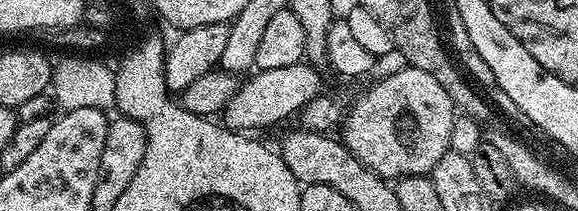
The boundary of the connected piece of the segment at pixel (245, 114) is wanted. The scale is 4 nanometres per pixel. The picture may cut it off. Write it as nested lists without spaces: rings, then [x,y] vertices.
[[[307,61],[284,65],[282,69],[256,70],[240,82],[231,100],[223,106],[222,126],[240,133],[259,133],[255,131],[283,123],[290,115],[298,116],[324,90],[319,70],[318,66]]]

